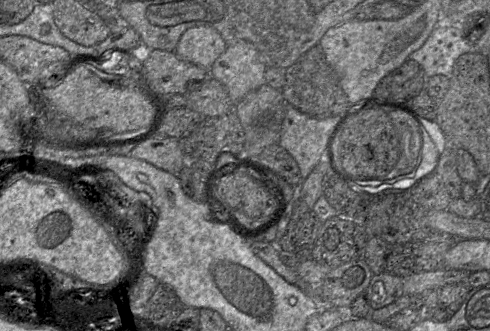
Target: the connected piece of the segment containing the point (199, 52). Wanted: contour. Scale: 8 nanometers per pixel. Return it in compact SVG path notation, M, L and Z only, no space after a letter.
M198 25L187 29L181 35L175 53L188 62L210 70L226 47L226 42L216 29L207 25Z

